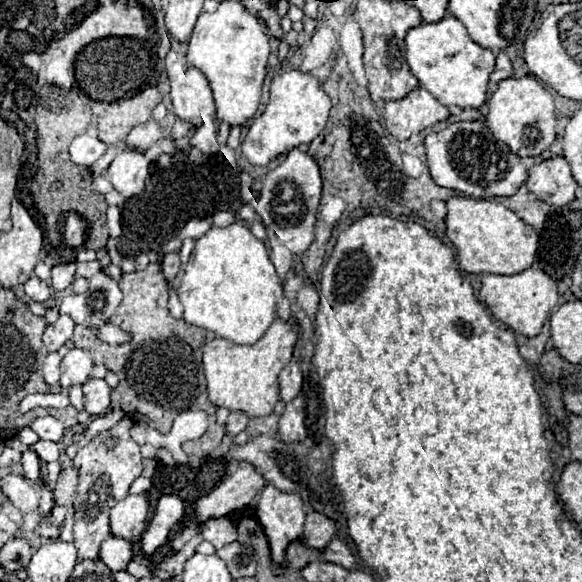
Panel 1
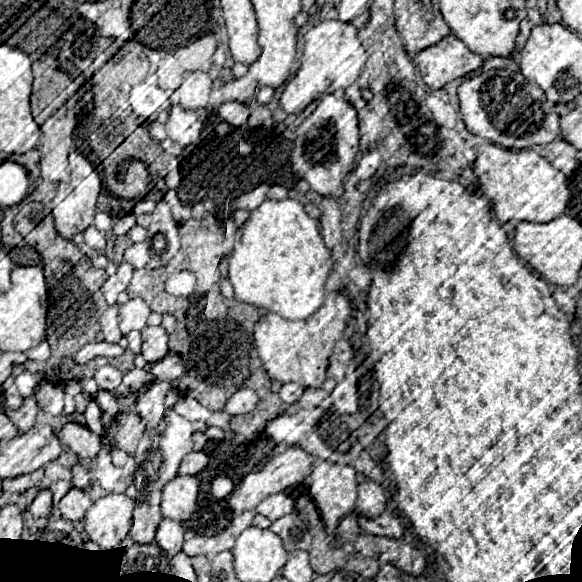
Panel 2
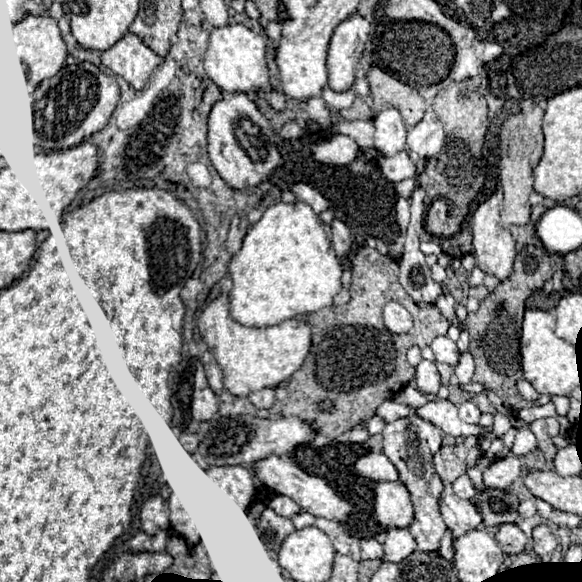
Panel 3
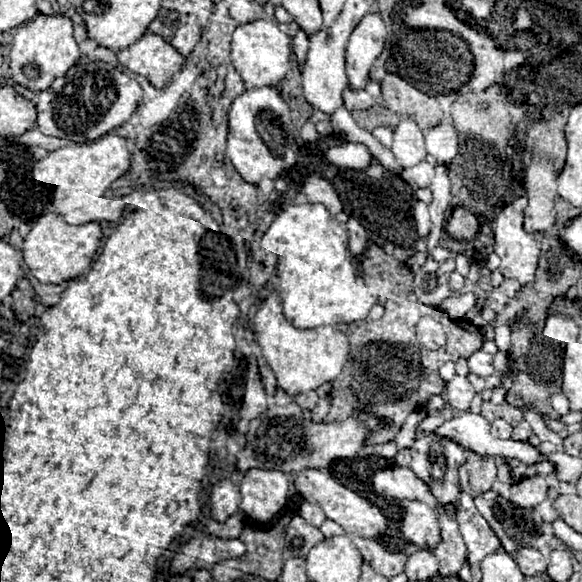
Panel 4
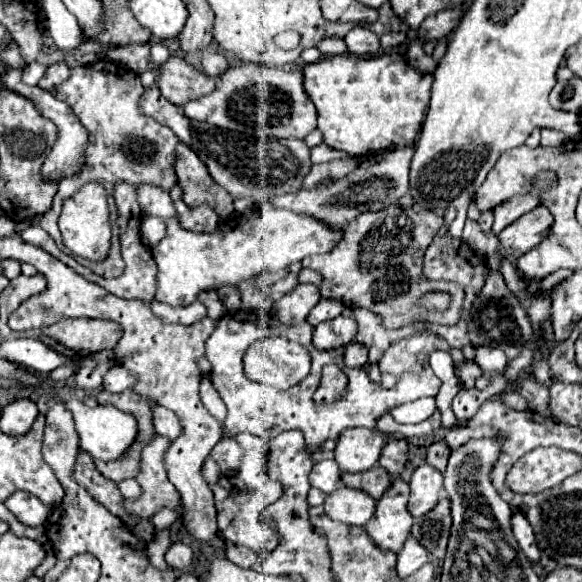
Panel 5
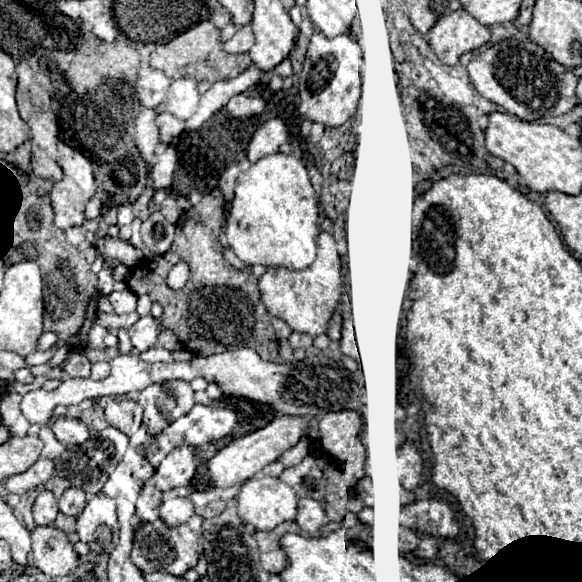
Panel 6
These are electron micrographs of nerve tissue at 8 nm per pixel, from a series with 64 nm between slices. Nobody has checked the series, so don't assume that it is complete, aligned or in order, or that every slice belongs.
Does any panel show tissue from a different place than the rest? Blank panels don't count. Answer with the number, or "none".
5

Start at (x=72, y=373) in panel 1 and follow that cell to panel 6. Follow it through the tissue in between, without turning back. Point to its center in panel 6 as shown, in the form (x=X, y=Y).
(x=123, y=302)

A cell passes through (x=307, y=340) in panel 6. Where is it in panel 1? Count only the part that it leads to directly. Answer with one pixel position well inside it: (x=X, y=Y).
(x=237, y=421)

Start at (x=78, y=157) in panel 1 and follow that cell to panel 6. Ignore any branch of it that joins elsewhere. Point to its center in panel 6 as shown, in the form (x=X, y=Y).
(x=151, y=86)

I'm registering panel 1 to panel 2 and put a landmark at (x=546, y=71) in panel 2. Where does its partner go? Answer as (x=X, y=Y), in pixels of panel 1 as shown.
(x=512, y=122)

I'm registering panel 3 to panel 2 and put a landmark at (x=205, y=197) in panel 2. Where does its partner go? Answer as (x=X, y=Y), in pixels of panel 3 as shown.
(x=372, y=234)

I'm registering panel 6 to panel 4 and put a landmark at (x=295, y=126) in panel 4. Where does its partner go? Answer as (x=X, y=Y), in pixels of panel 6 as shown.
(x=297, y=77)

